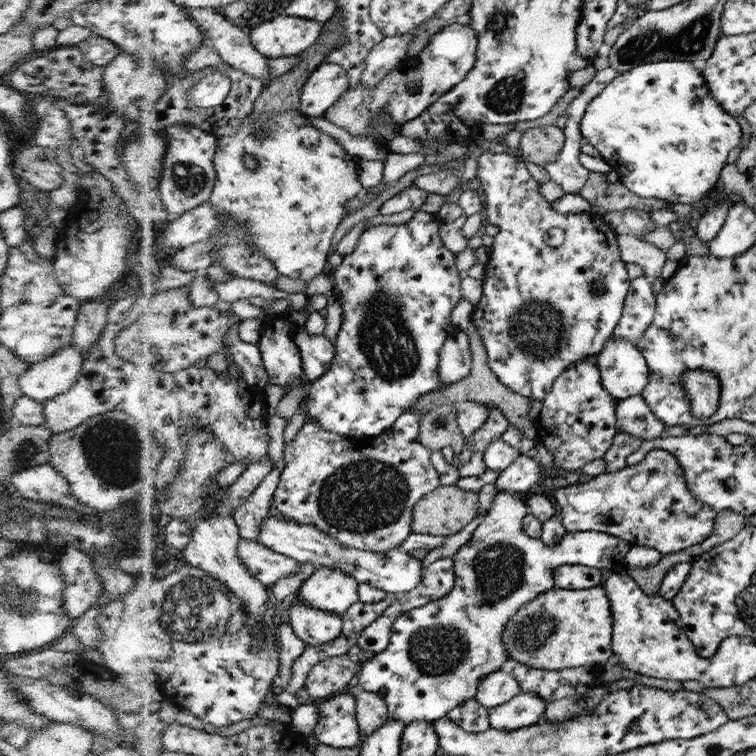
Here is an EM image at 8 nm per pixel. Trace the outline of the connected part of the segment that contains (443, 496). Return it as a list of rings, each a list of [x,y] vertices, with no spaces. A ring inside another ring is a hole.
[[[456,485],[439,486],[424,496],[413,508],[413,533],[446,538],[461,532],[478,516],[480,496],[478,492],[465,491]]]

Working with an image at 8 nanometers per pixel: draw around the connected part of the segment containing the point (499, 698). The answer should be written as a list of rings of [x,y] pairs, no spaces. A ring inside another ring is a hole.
[[[499,669],[482,680],[475,699],[482,706],[491,709],[508,703],[521,693],[521,685],[517,678]]]

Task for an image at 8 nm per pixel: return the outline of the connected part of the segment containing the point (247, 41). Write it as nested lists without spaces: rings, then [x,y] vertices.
[[[186,7],[186,12],[196,20],[196,24],[202,28],[202,32],[210,38],[210,43],[218,50],[222,55],[224,61],[230,65],[236,67],[238,70],[242,70],[246,73],[254,75],[268,85],[272,80],[278,76],[272,76],[272,68],[270,68],[270,59],[266,55],[262,55],[262,52],[257,50],[257,46],[254,45],[251,34],[246,34],[240,26],[236,26],[234,22],[230,22],[230,19],[223,14],[222,10],[217,10],[212,7]]]

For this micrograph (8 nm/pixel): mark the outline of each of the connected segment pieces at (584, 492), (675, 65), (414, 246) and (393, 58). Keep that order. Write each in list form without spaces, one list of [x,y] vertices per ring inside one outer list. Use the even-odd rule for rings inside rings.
[[[660,449],[650,451],[642,463],[626,466],[613,473],[605,471],[598,476],[560,487],[549,497],[557,505],[558,515],[567,532],[604,532],[628,541],[632,546],[655,548],[662,555],[684,551],[688,547],[705,542],[713,535],[717,518],[716,511],[710,505],[702,503],[698,496],[690,492],[680,461],[673,454]]]
[[[662,60],[654,61],[650,64],[638,65],[633,69],[619,73],[606,88],[585,108],[584,116],[580,122],[580,130],[587,143],[587,148],[604,159],[612,169],[615,169],[621,177],[621,184],[626,185],[630,191],[634,191],[638,196],[646,198],[660,198],[670,203],[691,203],[698,202],[704,194],[716,186],[718,182],[718,172],[722,172],[722,167],[726,164],[726,156],[730,150],[738,148],[742,144],[742,128],[736,122],[736,118],[730,116],[730,112],[722,107],[718,99],[714,99],[713,93],[708,88],[707,80],[702,75],[700,64],[682,60]]]
[[[418,210],[412,218],[400,225],[381,224],[375,227],[369,227],[361,234],[359,245],[355,251],[346,255],[344,263],[334,270],[336,278],[336,287],[339,290],[342,299],[343,327],[336,340],[337,355],[332,364],[332,370],[326,376],[322,376],[318,383],[314,384],[313,392],[308,397],[308,408],[306,415],[308,420],[318,419],[322,427],[330,429],[330,432],[338,432],[342,436],[358,437],[376,437],[390,430],[395,420],[409,407],[414,406],[422,396],[437,391],[438,381],[438,363],[441,362],[442,347],[445,346],[448,339],[448,330],[450,330],[450,314],[458,301],[462,299],[460,294],[460,278],[458,277],[458,267],[456,265],[455,254],[449,252],[442,245],[441,228],[444,220],[441,220],[436,213],[428,213]]]
[[[414,32],[386,37],[368,55],[368,65],[363,82],[366,87],[378,87],[392,69],[400,67],[408,58],[407,49]]]

